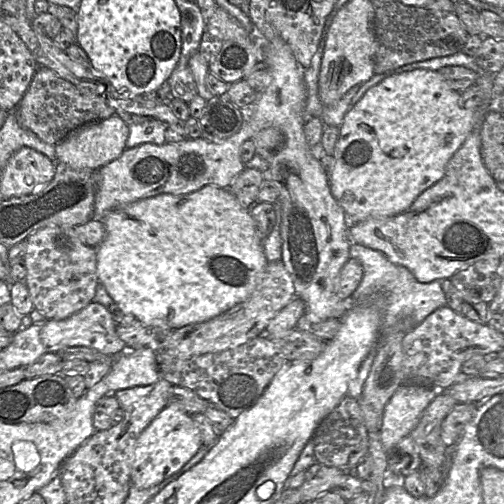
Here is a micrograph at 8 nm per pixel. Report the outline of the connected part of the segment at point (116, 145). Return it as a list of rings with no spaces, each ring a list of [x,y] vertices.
[[[116,114],[109,118],[84,124],[67,134],[57,145],[55,153],[58,162],[76,170],[99,169],[118,158],[126,149],[129,126]]]

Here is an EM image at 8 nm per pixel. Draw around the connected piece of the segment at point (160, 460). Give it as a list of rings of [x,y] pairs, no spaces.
[[[166,406],[140,435],[133,454],[131,483],[140,489],[160,484],[177,473],[203,446],[201,433],[191,415],[180,406]]]

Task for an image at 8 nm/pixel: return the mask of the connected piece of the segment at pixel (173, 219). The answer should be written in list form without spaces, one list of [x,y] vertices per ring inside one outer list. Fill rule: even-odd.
[[[207,185],[186,194],[159,194],[119,207],[100,221],[105,224],[106,236],[98,246],[93,246],[96,248],[97,254],[98,280],[105,286],[114,303],[122,311],[134,315],[140,322],[148,325],[178,329],[187,324],[203,322],[219,315],[250,295],[268,264],[263,249],[263,239],[257,231],[250,209],[244,208],[228,188]]]

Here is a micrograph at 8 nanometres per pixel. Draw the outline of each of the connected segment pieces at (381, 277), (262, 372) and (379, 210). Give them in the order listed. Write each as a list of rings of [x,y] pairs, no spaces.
[[[352,243],[349,252],[349,258],[358,260],[363,267],[362,281],[352,297],[355,301],[368,295],[375,298],[381,310],[381,332],[387,333],[402,320],[411,320],[414,327],[436,309],[447,305],[441,281],[419,282],[407,268],[392,263],[381,252],[362,244]]]
[[[265,335],[217,352],[198,355],[183,354],[176,349],[157,351],[157,364],[161,377],[173,385],[191,389],[236,419],[252,406],[264,392],[274,376],[288,364],[278,345]]]
[[[415,69],[392,74],[379,84],[371,87],[357,104],[348,110],[344,117],[343,124],[340,127],[339,140],[337,141],[333,156],[335,159],[335,166],[329,180],[331,194],[344,209],[351,224],[367,218],[392,217],[408,210],[424,191],[444,177],[450,159],[464,144],[469,134],[474,129],[474,116],[474,110],[463,107],[461,93],[453,90],[438,71]]]

